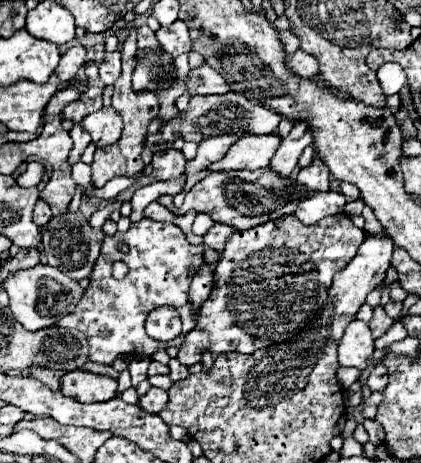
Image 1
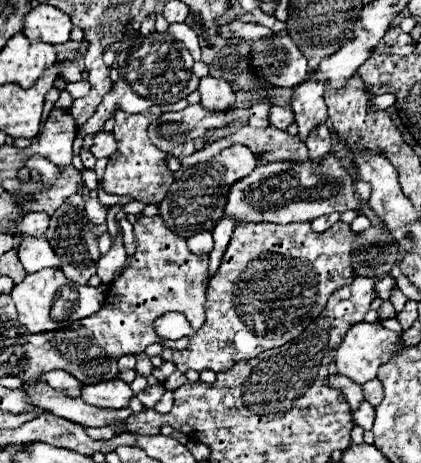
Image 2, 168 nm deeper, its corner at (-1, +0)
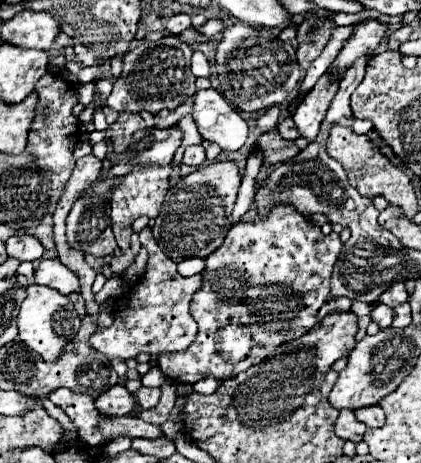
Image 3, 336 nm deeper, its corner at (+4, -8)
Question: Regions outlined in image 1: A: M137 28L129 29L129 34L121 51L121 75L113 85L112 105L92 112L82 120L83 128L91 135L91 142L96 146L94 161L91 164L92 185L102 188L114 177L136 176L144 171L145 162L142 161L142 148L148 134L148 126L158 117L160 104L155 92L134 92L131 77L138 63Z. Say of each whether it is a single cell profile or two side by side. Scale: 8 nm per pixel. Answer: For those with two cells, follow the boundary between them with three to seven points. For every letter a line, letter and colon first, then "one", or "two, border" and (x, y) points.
A: two, border (111, 106), (121, 117), (121, 134), (114, 143), (105, 145), (96, 151)

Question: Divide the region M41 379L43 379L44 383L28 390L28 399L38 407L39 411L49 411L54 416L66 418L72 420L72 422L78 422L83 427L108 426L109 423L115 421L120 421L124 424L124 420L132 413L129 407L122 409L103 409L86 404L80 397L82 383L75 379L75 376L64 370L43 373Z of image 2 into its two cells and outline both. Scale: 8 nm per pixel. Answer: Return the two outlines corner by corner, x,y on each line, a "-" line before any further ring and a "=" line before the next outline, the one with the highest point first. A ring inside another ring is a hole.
55,370
43,373
41,379
51,388
65,393
69,397
80,397
82,383
75,376
64,370
=
41,383
28,390
28,399
39,411
49,411
54,416
78,422
83,427
102,427
109,423
124,420
132,413
129,407
122,409
103,409
86,404
81,397
69,397
64,392

